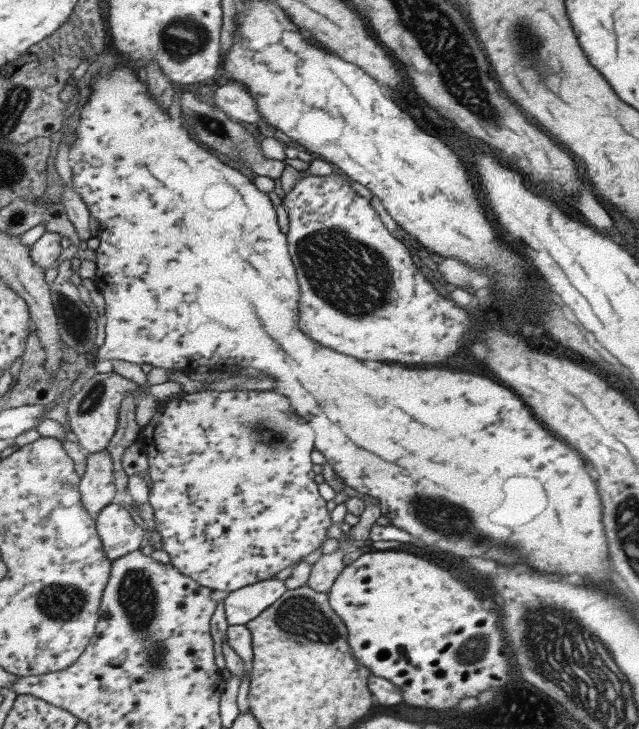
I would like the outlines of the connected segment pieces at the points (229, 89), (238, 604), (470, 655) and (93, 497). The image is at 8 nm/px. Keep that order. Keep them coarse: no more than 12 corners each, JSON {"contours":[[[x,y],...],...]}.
{"contours":[[[243,84],[217,87],[210,104],[233,121],[263,121]],[[276,578],[228,592],[228,626],[245,625],[286,588]],[[369,551],[326,594],[401,701],[509,681],[494,605],[429,560]],[[107,450],[85,454],[78,491],[94,519],[116,491]]]}

